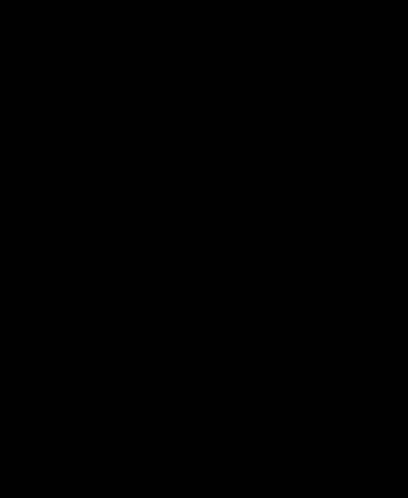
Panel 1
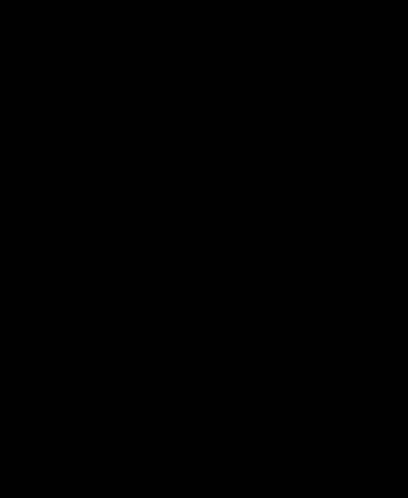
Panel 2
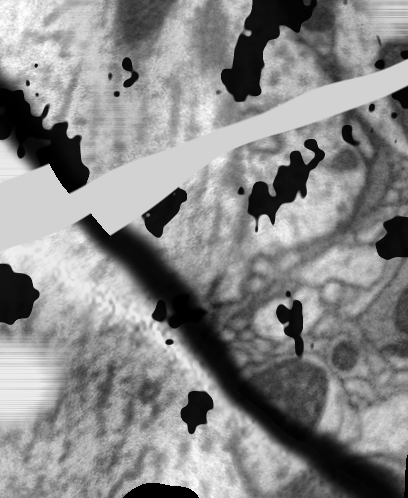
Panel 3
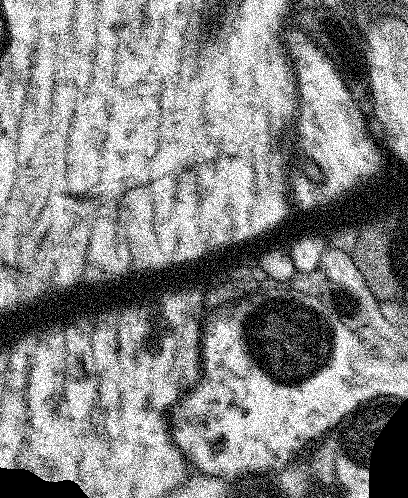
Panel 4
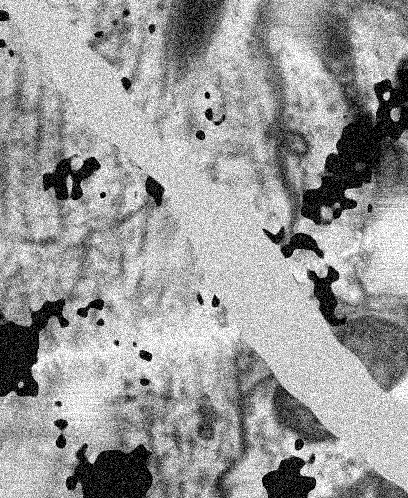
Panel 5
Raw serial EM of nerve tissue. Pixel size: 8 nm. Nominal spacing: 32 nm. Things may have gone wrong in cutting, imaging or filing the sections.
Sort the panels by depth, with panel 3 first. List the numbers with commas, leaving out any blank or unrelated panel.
3, 5, 4

